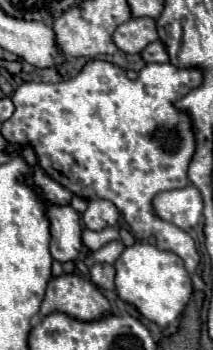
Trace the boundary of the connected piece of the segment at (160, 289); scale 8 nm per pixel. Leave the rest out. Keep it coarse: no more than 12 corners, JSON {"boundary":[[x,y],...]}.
{"boundary":[[135,243],[115,261],[119,299],[167,327],[193,291],[181,257]]}

